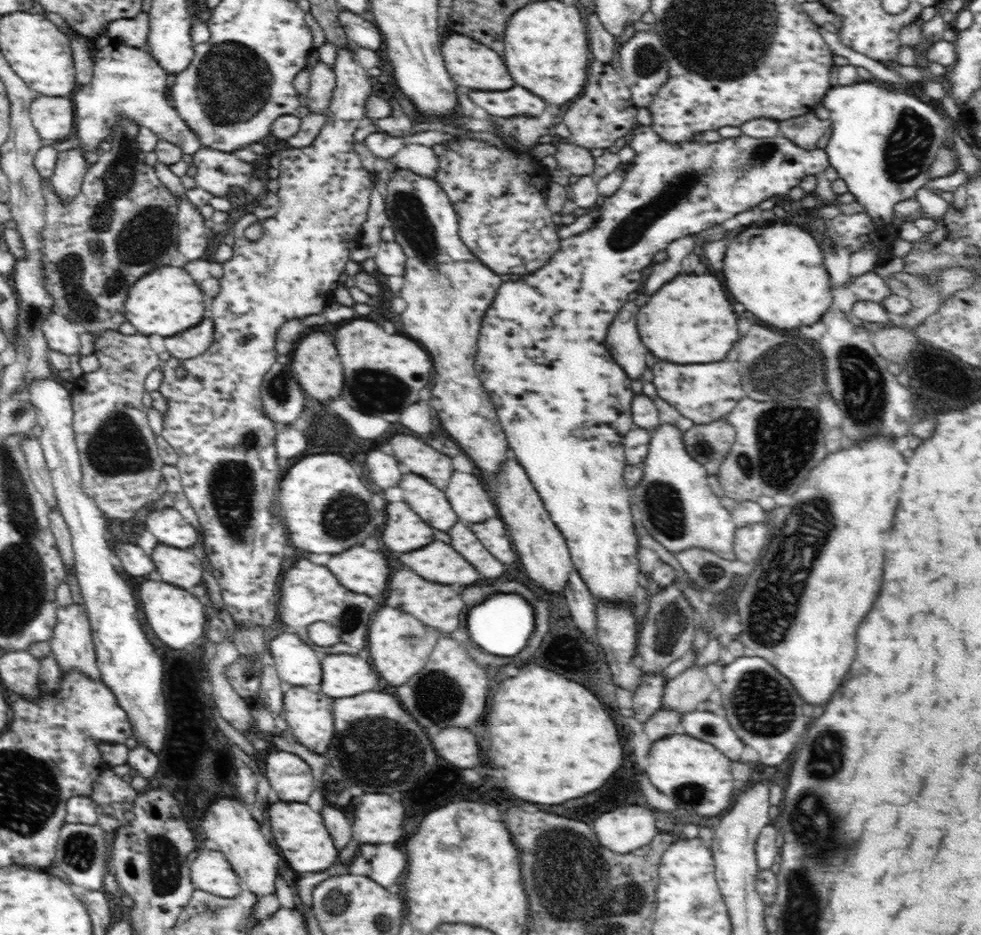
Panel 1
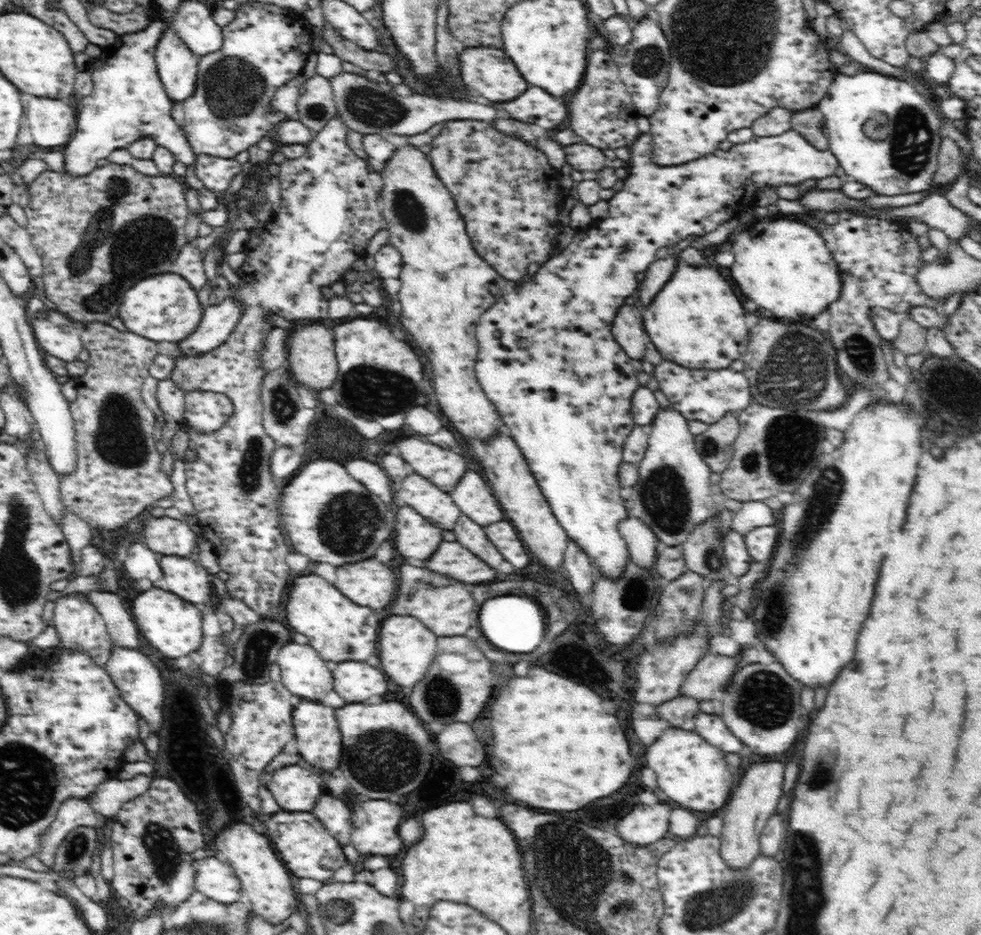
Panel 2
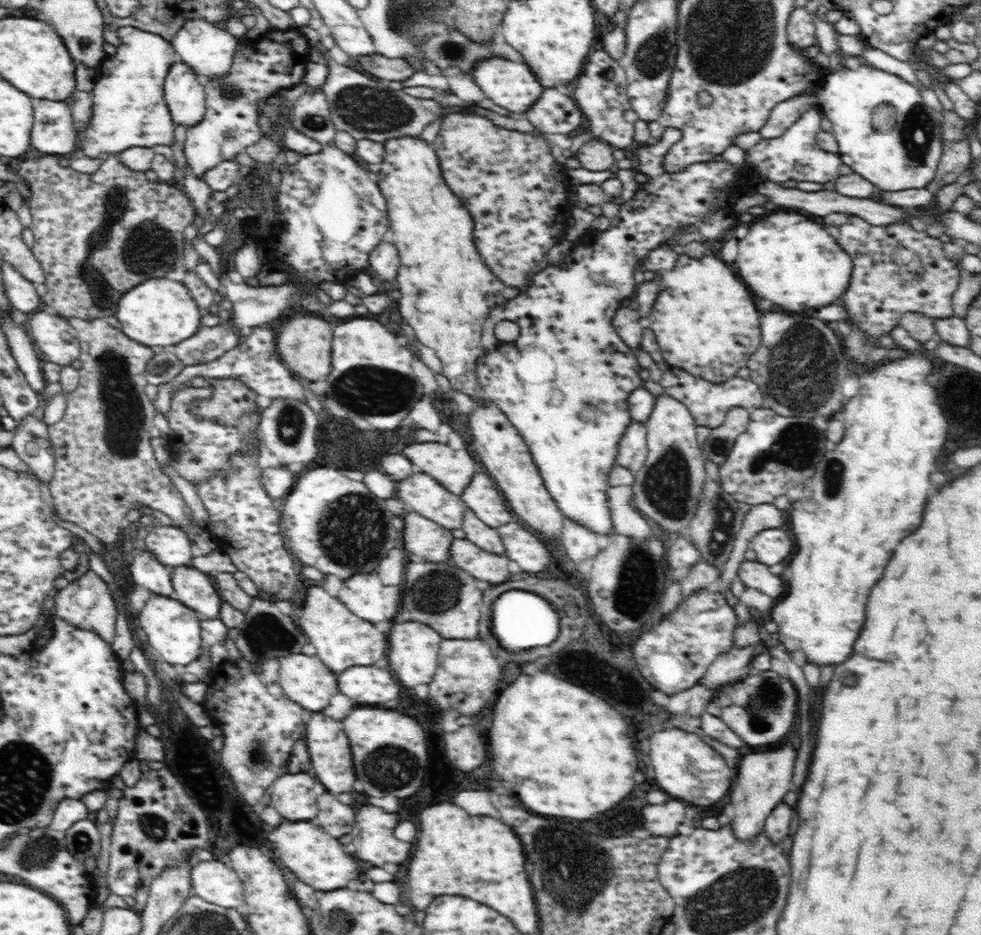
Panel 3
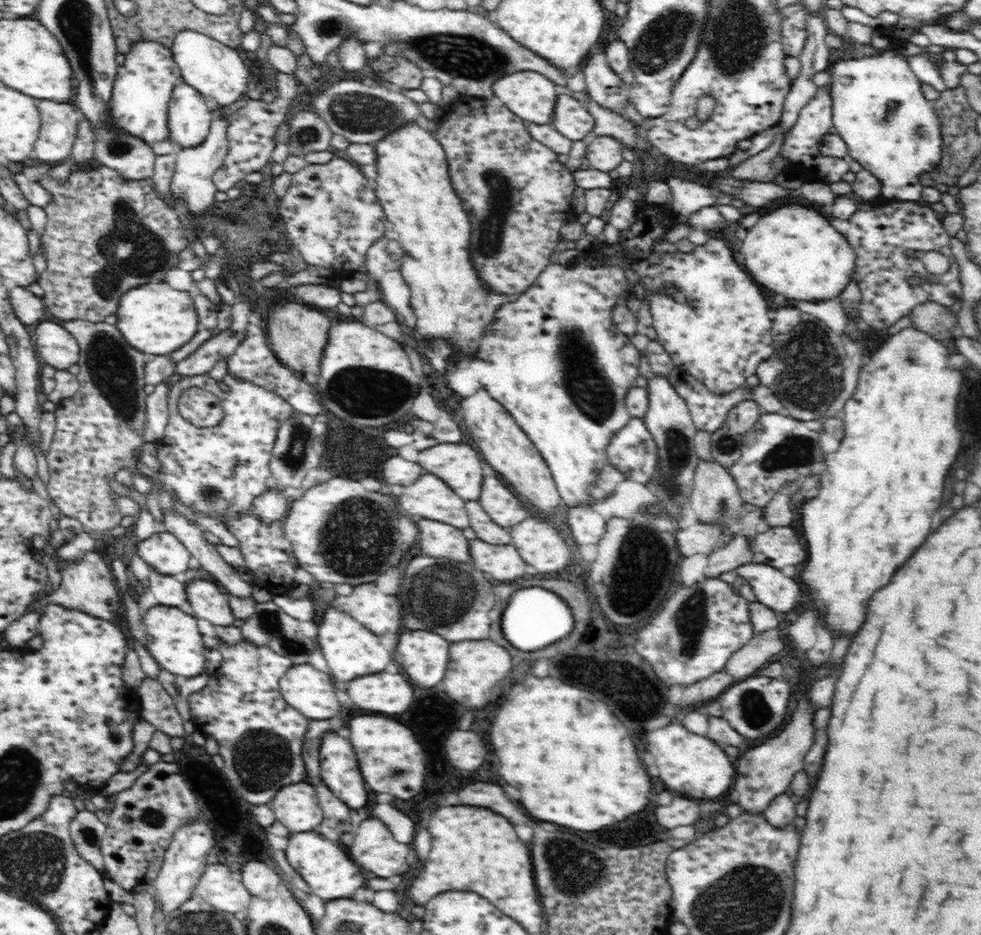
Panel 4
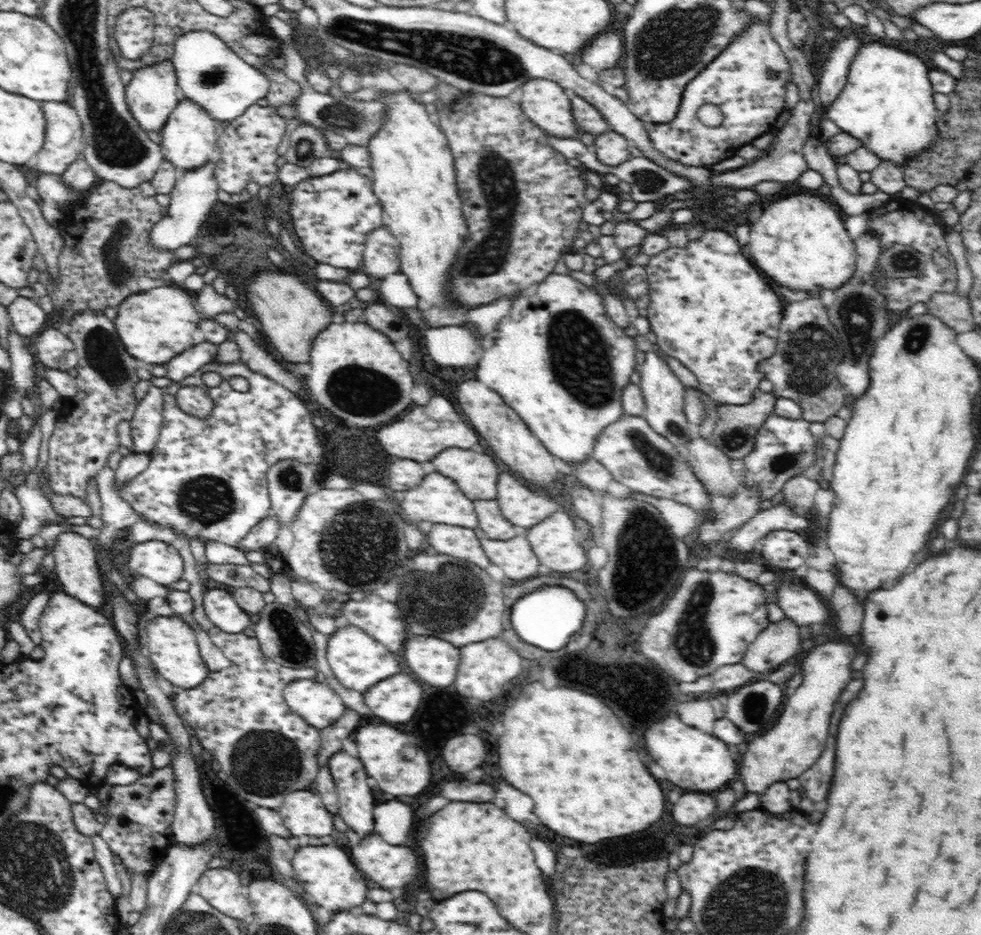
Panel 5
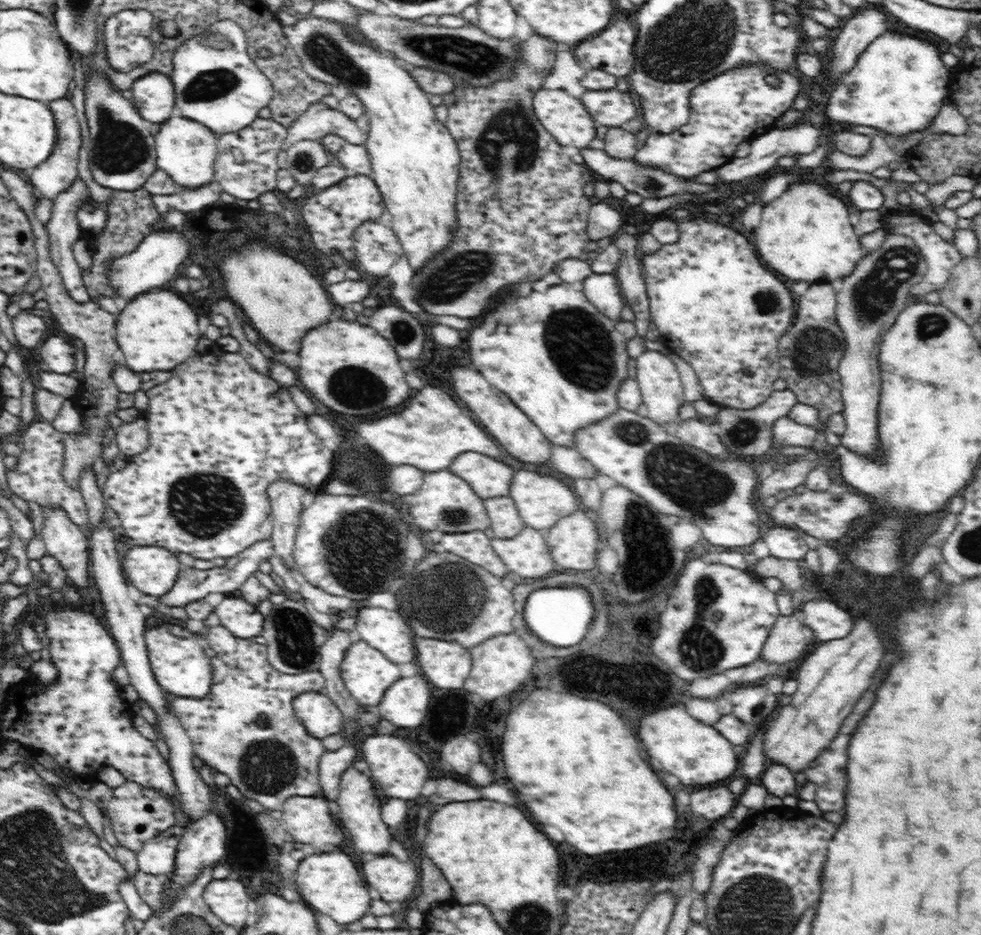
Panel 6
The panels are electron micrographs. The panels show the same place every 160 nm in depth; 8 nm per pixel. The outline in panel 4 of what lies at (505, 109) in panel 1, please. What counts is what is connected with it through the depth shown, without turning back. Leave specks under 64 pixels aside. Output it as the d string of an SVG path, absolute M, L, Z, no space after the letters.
M559 95L554 110L552 127L566 138L583 140L594 128L595 118L590 115L586 106L573 97Z

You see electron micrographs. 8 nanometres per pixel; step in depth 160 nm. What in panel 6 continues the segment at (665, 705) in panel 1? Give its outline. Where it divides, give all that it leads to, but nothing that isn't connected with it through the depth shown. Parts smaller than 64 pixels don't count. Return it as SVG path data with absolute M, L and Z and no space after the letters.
M796 614L780 615L756 662L786 664L804 656L810 648L810 634L800 618Z

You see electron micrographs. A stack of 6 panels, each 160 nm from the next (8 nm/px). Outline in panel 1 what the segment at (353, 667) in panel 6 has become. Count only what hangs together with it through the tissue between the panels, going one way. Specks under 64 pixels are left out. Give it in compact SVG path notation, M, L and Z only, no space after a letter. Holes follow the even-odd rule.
M300 558L294 566L286 568L280 582L280 602L277 606L279 618L287 624L312 650L320 656L332 654L359 654L367 648L368 626L378 608L374 598L367 594L352 594L337 582L329 568L318 566L308 558ZM314 622L327 622L338 631L338 642L334 646L318 646L309 641L308 626Z

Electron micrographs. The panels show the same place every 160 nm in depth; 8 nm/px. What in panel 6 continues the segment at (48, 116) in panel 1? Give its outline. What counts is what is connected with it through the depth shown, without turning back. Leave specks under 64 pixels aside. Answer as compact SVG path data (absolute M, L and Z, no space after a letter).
M70 98L54 100L48 106L52 106L52 112L54 112L54 118L56 118L56 128L60 130L60 142L55 142L55 148L52 149L51 156L43 164L35 169L27 170L27 173L37 194L55 200L60 193L66 192L78 177L78 152L80 152L83 137L80 131L78 112L72 106Z

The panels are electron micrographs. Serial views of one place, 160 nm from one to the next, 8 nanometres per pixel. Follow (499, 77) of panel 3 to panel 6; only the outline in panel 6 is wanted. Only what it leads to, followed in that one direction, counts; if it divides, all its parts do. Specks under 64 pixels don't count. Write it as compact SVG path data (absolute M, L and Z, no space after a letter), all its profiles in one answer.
M540 89L533 98L536 119L552 134L554 139L568 150L586 149L596 136L596 124L583 103L564 90Z

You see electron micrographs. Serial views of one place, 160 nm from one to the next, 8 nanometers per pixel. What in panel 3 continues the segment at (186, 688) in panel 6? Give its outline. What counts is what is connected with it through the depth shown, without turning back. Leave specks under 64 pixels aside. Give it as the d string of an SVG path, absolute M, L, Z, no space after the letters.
M152 593L145 606L140 609L136 623L144 630L144 634L148 636L148 644L160 654L162 660L172 666L188 665L201 654L200 631L203 628L197 615L195 610L188 608L173 596L167 597Z

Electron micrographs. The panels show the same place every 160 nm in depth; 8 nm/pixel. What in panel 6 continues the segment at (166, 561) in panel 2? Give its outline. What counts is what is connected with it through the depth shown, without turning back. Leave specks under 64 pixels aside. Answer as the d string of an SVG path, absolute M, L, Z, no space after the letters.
M226 595L212 611L236 638L252 639L262 632L264 617L252 603L240 597Z

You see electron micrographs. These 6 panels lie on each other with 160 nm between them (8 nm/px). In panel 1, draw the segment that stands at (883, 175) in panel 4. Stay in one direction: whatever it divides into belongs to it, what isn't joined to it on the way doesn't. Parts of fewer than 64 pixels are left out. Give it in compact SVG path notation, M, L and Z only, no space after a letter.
M873 81L852 86L836 84L836 88L831 88L825 95L823 102L830 112L827 122L831 126L830 138L824 148L830 166L836 169L838 178L848 187L846 191L853 195L854 202L863 208L863 212L871 218L876 227L892 225L896 214L894 206L902 200L914 197L916 191L929 182L929 171L935 162L936 152L940 147L949 145L951 130L946 120L924 102L906 94L906 90L888 90Z

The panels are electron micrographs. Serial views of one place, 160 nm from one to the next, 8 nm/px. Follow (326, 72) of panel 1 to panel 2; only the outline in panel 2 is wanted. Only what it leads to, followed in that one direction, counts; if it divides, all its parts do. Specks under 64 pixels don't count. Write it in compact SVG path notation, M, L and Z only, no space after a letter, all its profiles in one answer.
M319 74L310 76L304 86L307 91L297 101L298 119L313 132L318 132L337 112L335 95L329 79Z

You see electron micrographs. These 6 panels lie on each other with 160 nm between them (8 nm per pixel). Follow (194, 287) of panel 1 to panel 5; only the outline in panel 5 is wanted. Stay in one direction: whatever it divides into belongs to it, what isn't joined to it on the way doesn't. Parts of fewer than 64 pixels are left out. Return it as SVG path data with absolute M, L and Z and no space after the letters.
M159 286L125 298L118 306L115 327L128 352L141 365L163 364L194 345L192 332L201 316L194 309L194 298L178 286Z

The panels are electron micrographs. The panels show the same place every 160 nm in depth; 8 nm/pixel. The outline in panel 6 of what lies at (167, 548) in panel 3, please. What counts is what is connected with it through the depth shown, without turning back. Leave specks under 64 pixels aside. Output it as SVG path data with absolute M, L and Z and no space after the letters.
M134 546L123 561L125 578L150 596L162 596L176 584L181 560L161 547Z

